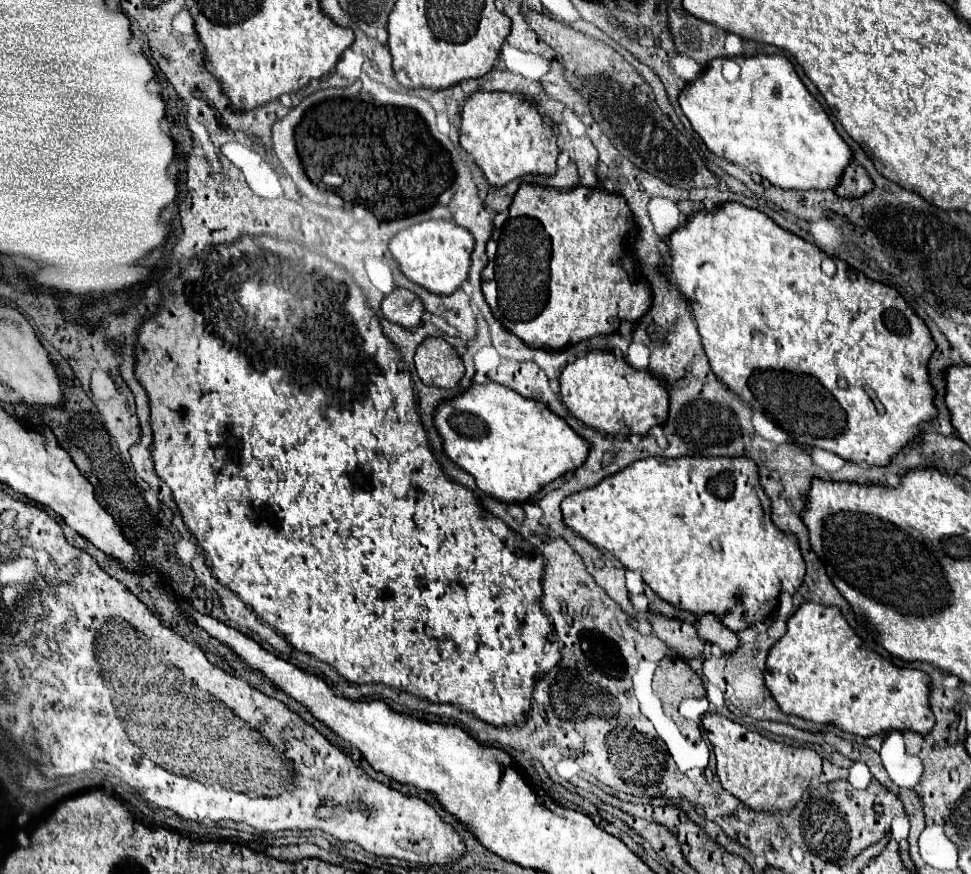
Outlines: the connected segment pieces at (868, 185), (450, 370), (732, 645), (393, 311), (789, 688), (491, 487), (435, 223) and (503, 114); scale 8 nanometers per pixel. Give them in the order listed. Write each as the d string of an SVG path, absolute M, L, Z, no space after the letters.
M850 164L846 168L846 172L842 174L840 186L834 192L844 198L860 198L860 196L868 194L872 188L874 188L874 182L868 176L868 172L858 164Z
M428 338L416 350L416 370L424 384L438 388L456 388L464 376L464 364L456 348L444 338Z
M704 614L698 624L696 624L698 636L706 642L712 642L716 646L720 646L724 652L732 652L738 648L740 640L738 634L732 632L728 626L724 626L718 618L714 618L714 614Z
M396 288L384 298L382 312L390 322L396 322L404 328L416 328L422 322L422 314L426 310L420 296L416 296L412 290Z
M802 602L788 620L788 632L770 648L764 676L784 714L834 724L856 736L874 736L888 730L928 734L936 724L930 710L928 674L900 668L858 642L856 630L836 606Z
M494 382L472 384L464 394L452 398L452 406L442 402L436 410L436 428L444 440L444 450L454 464L472 474L482 492L502 502L524 504L552 480L582 466L590 452L590 442L576 434L566 420L558 418L552 410L548 410L548 406Z
M424 220L402 232L390 242L390 252L398 260L402 272L416 284L432 290L432 294L452 294L468 278L474 236L452 220Z
M480 90L474 92L462 108L460 144L474 156L492 186L504 186L526 174L552 176L560 154L556 140L558 134L554 126L546 126L538 110L532 106L532 100L522 94Z

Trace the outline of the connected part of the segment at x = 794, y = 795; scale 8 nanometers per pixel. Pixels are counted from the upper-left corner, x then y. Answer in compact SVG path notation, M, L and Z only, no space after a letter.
M706 712L702 726L714 746L718 778L724 790L754 810L792 810L802 798L806 786L810 786L810 780L822 772L822 758L812 748L798 748L776 742L728 720L724 714Z

